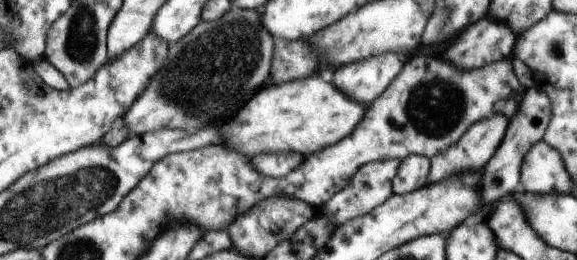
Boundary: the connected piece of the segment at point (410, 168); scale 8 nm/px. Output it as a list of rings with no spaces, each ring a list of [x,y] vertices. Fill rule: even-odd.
[[[410,155],[400,162],[397,175],[391,182],[392,192],[395,195],[405,195],[421,189],[428,182],[430,172],[430,160],[422,155]]]

